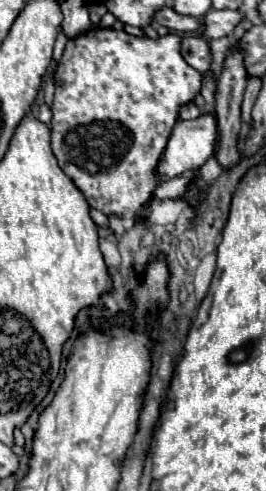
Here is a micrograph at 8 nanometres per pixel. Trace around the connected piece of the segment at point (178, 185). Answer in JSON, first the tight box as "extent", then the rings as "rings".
{"extent":[155,177,187,201],"rings":[[[179,177],[179,179],[171,179],[171,181],[163,181],[163,183],[159,183],[159,187],[157,187],[157,191],[155,191],[155,201],[161,201],[161,199],[165,199],[165,197],[171,197],[171,199],[179,199],[183,193],[185,193],[185,189],[187,189],[187,179],[183,179],[183,177]]]}

